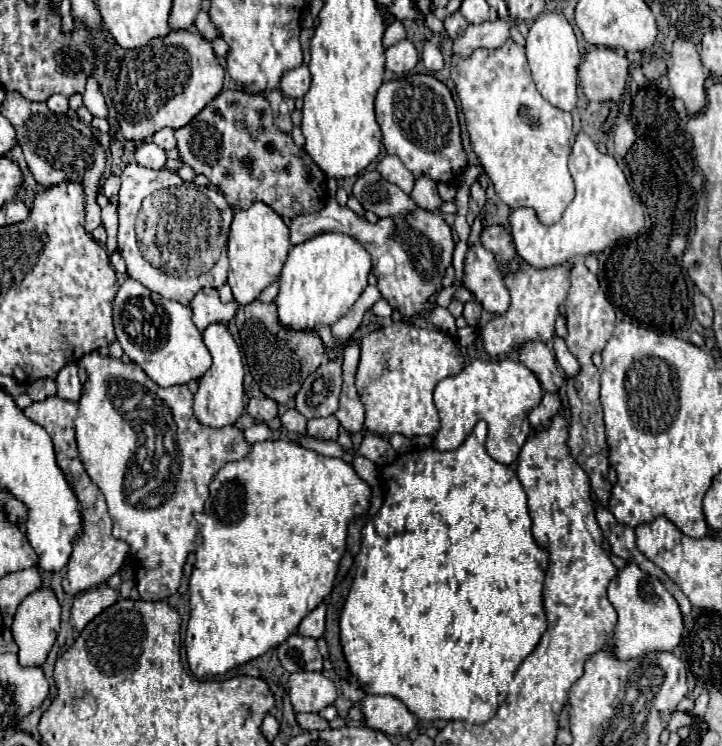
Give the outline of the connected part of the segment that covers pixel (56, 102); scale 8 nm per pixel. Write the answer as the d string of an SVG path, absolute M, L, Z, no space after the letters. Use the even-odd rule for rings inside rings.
M52 95L46 103L54 113L66 113L68 111L68 97L64 97L64 95Z

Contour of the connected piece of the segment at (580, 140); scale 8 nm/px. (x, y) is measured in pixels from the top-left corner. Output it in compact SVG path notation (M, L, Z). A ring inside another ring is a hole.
M578 133L568 159L570 173L576 181L576 197L566 207L562 219L552 225L538 221L534 209L518 207L510 215L510 231L520 257L536 267L552 267L572 257L586 257L588 253L604 251L612 241L628 239L644 227L644 205L630 189L624 171L608 153L600 153L586 133Z

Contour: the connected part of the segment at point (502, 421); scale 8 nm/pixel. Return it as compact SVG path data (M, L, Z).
M474 359L458 375L442 379L434 389L434 403L442 423L440 431L434 437L434 447L438 451L456 449L470 435L478 419L484 419L488 423L488 453L492 455L492 459L510 465L518 457L522 445L530 435L530 431L526 429L526 419L530 411L542 401L542 395L544 391L540 381L518 359Z

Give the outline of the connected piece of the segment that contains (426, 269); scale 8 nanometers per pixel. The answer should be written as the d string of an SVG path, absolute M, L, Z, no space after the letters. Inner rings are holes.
M329 198L320 213L312 215L300 215L292 219L290 223L290 241L294 245L304 243L306 239L314 235L306 235L300 231L302 225L314 221L320 215L334 217L340 221L340 231L346 235L354 237L356 241L362 243L362 247L370 253L372 257L372 273L378 279L378 289L382 297L402 313L404 319L418 317L422 311L432 309L432 297L440 293L442 289L442 279L446 269L452 265L452 253L454 253L454 239L452 231L446 225L446 221L438 213L430 213L426 209L414 209L412 213L406 213L404 217L386 217L378 219L376 223L370 223L368 219L360 217L354 213L350 207L340 207L335 198ZM392 265L392 267L390 267Z

